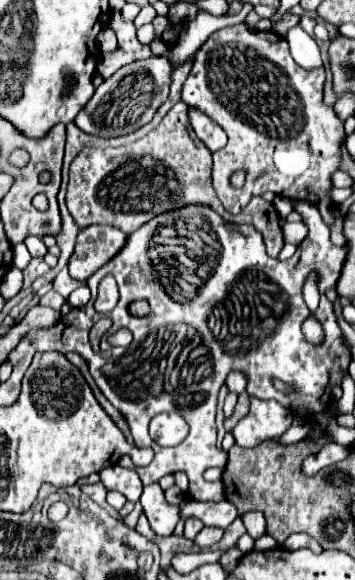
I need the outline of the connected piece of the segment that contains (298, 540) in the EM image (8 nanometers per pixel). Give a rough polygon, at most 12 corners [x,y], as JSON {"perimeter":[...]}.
{"perimeter":[[303,532],[290,535],[284,542],[286,550],[310,548],[323,551],[321,544]]}

